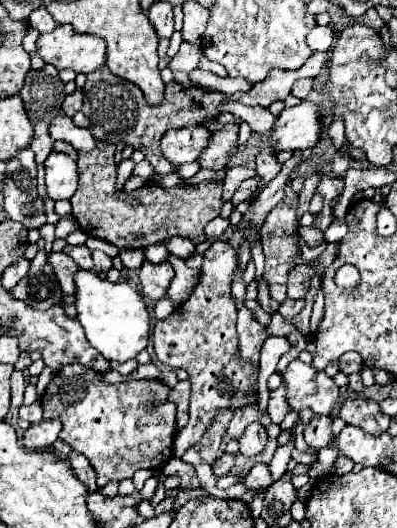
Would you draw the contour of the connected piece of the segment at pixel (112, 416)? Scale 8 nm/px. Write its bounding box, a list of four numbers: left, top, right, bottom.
[42,364,176,488]

